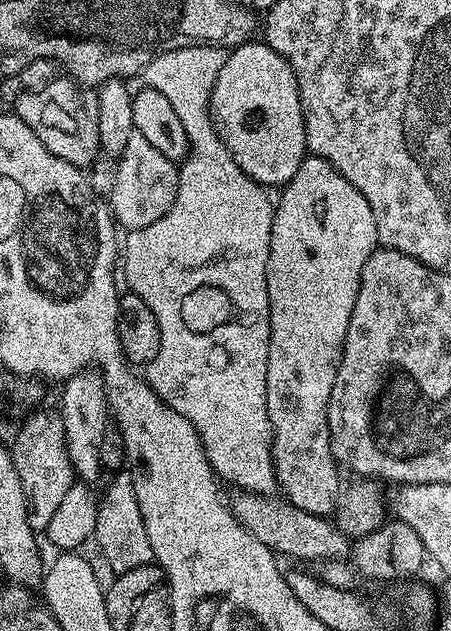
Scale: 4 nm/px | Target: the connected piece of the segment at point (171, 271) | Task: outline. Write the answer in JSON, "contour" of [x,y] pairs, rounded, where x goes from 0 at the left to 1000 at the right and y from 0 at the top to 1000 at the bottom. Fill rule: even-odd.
{"contour":[[[448,70],[441,73],[408,73],[395,79],[364,79],[326,101],[317,113],[319,135],[344,139],[344,146],[361,146],[388,184],[397,184],[406,195],[410,214],[419,223],[419,241],[410,246],[392,271],[392,303],[388,304],[388,323],[344,355],[326,355],[326,361],[288,365],[273,377],[273,422],[277,415],[277,434],[273,428],[273,447],[288,461],[319,475],[326,488],[344,494],[344,507],[353,507],[353,532],[357,534],[357,555],[319,582],[317,597],[344,623],[357,629],[379,647],[397,653],[397,659],[415,659],[424,672],[441,685],[446,700],[455,705],[459,726],[468,742],[483,759],[512,764],[528,778],[554,783],[603,784],[616,775],[614,750],[605,740],[605,680],[592,653],[592,571],[596,569],[596,547],[601,545],[601,501],[596,499],[596,464],[592,463],[592,412],[601,393],[601,355],[610,331],[608,315],[596,315],[599,303],[579,290],[568,288],[557,279],[530,266],[530,260],[512,247],[503,228],[486,216],[479,200],[472,197],[472,181],[463,174],[463,160],[472,135],[481,132],[486,108],[494,97],[494,86],[479,71]]]}

